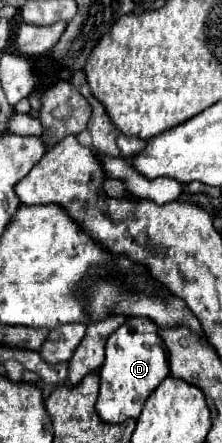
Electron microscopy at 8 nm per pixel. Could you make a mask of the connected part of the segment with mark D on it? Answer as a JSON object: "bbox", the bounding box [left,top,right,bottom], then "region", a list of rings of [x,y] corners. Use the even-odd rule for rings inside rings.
{"bbox":[96,317,170,425],"region":[[[128,317],[126,323],[108,337],[106,361],[100,369],[100,395],[96,401],[100,419],[112,425],[124,423],[126,419],[138,419],[144,401],[170,375],[168,353],[164,347],[156,323],[144,317]]]}

